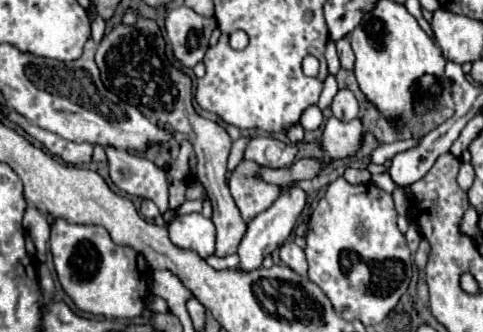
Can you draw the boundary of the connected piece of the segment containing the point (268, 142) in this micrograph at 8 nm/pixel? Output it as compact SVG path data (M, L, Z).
M254 137L246 147L246 159L252 159L264 167L290 165L298 153L298 143L282 143L272 137Z

